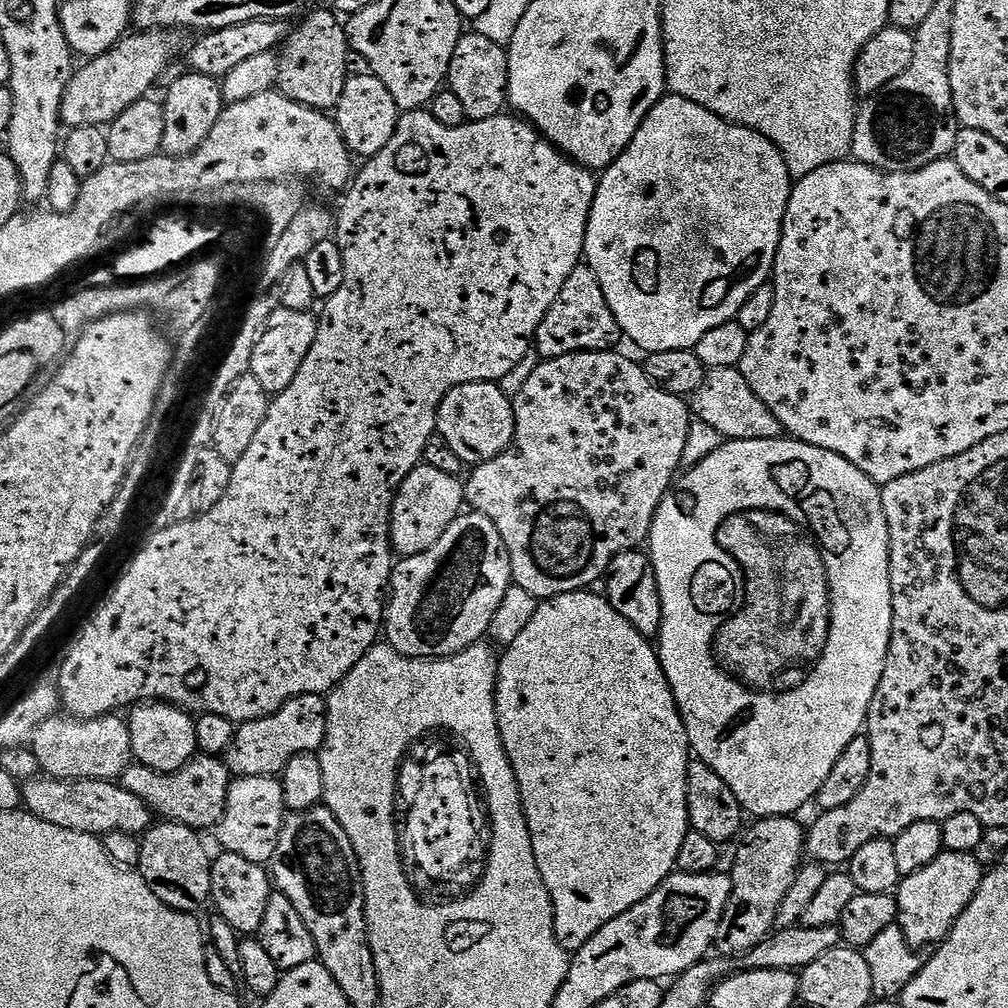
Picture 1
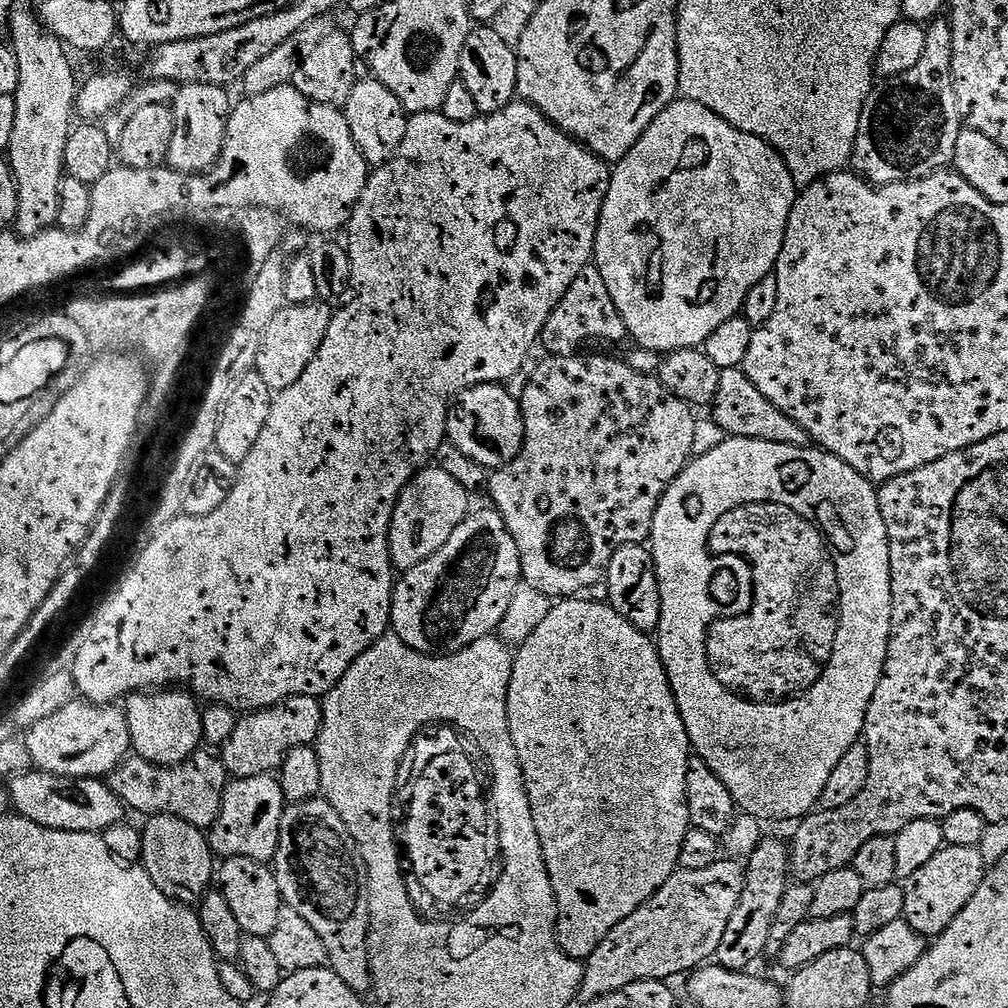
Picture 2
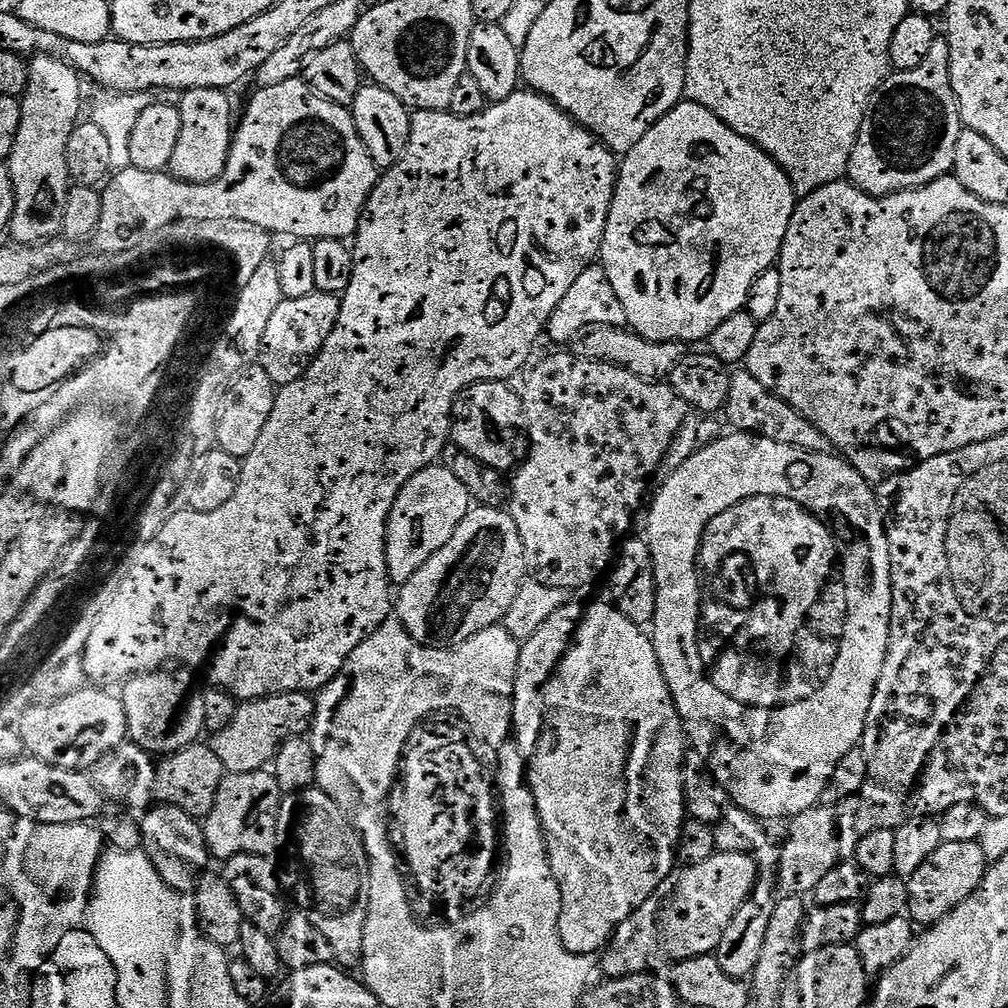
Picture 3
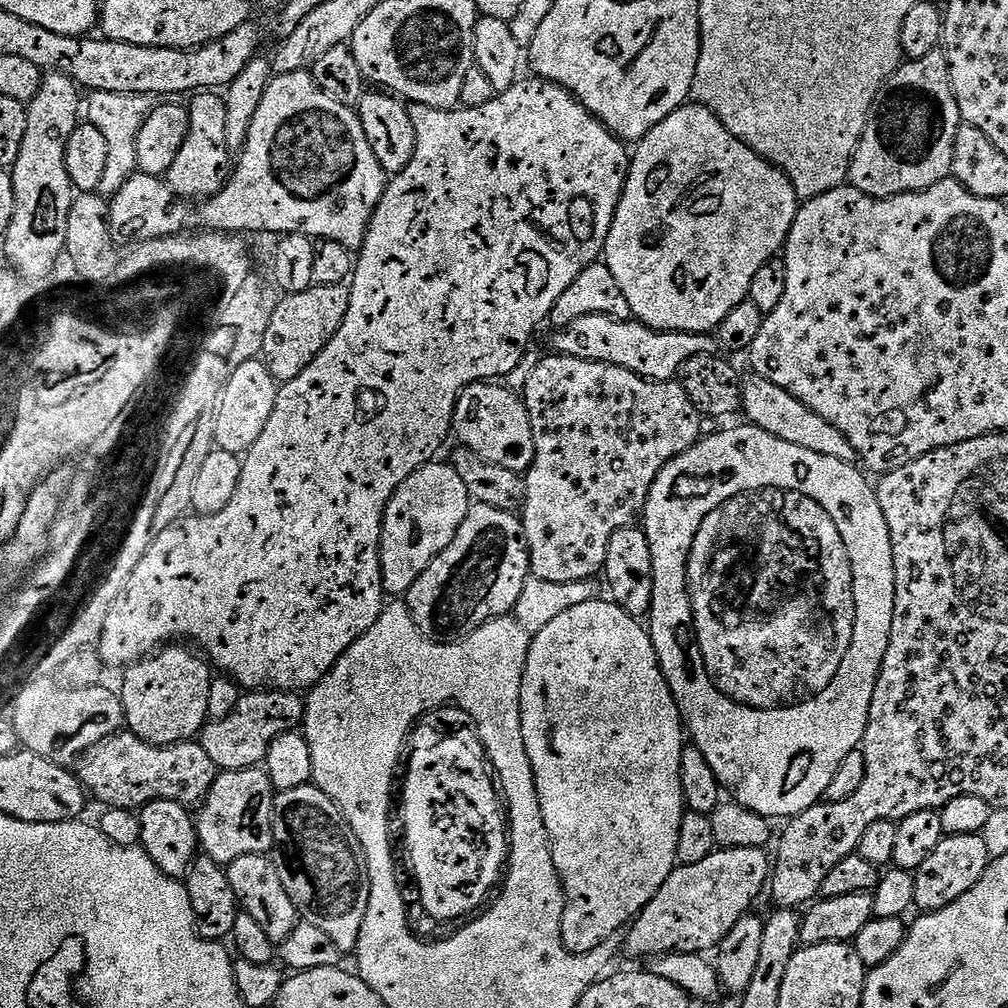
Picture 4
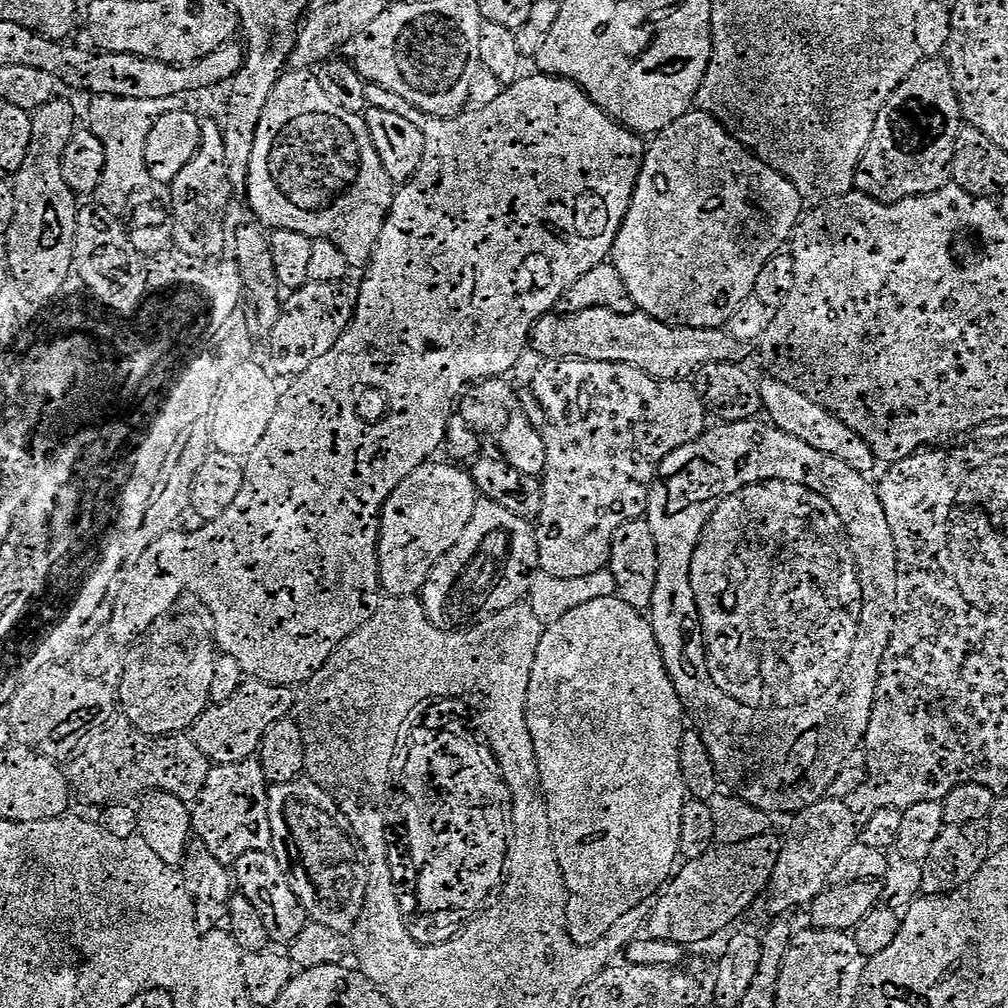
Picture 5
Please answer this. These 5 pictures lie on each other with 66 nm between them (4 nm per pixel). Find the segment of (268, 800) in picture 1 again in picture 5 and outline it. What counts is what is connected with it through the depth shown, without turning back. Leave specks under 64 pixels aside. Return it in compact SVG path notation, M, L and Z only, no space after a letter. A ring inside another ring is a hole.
M256 758L241 764L217 764L209 771L206 786L198 793L200 801L191 809L192 830L218 862L232 866L242 854L267 852L273 847L268 789Z

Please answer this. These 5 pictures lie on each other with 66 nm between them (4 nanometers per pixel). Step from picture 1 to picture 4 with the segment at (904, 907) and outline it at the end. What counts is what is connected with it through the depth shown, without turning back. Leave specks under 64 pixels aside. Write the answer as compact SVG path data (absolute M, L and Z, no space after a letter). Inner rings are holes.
M945 835L940 845L930 854L930 858L915 873L916 903L921 913L937 912L950 906L958 898L969 892L988 870L990 857L986 850L983 835L949 836Z

